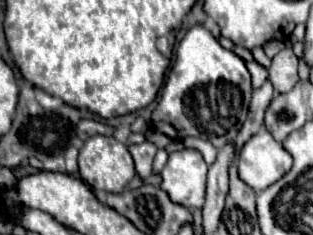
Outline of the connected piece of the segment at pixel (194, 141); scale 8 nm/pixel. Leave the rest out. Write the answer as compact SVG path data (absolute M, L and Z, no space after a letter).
M184 138L184 146L198 150L198 152L204 156L204 160L206 160L208 164L212 164L212 162L216 160L218 150L216 150L210 142L206 142L206 140L200 140L200 138Z

